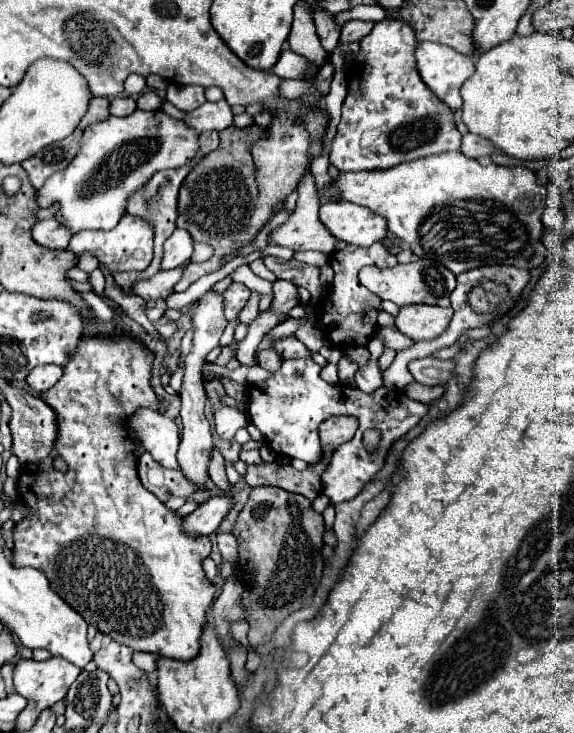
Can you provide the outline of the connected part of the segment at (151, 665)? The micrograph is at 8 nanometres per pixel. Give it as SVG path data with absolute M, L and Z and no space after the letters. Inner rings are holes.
M134 653L134 663L140 667L140 669L144 669L146 673L152 673L152 671L156 671L156 655L152 655L152 653Z

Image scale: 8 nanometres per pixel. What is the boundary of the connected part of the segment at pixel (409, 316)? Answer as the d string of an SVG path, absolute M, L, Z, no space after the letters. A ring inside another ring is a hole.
M406 305L396 315L396 327L414 341L438 337L452 319L452 307Z

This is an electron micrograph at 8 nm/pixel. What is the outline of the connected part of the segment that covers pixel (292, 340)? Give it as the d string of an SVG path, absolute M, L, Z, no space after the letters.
M294 335L284 337L284 339L274 339L274 341L272 341L272 347L274 347L274 351L276 351L282 359L310 357L308 347L306 347L302 341L298 341Z

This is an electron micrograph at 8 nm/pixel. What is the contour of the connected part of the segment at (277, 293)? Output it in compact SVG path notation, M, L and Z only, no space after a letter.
M278 279L274 283L274 303L270 305L268 311L274 311L278 315L288 315L288 311L292 307L300 305L300 297L296 291L296 285L292 285L290 281L282 281Z

